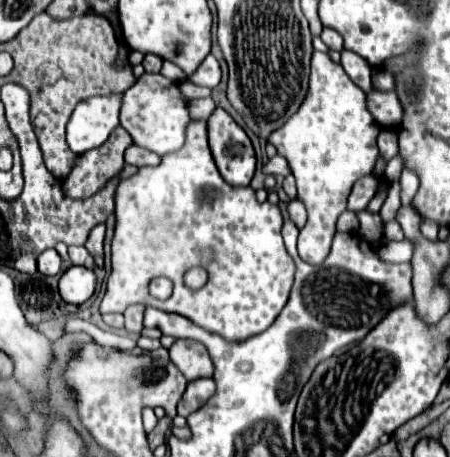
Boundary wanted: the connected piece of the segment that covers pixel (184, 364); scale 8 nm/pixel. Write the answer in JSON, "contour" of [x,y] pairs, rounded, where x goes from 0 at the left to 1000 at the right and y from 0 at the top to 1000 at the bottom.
{"contour":[[[393,742],[376,759],[376,781],[384,799],[416,825],[416,834],[433,834],[447,825],[473,825],[473,794],[464,786],[460,764],[424,742]]]}

